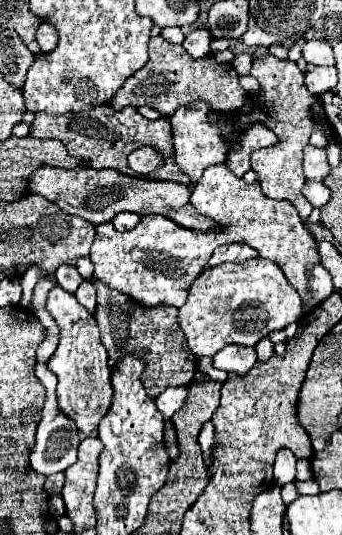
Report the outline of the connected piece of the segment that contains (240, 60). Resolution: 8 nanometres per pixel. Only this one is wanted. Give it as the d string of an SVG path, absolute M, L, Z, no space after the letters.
M237 53L235 59L233 59L233 67L239 75L247 75L249 67L251 67L251 61L253 61L253 57L249 53Z

